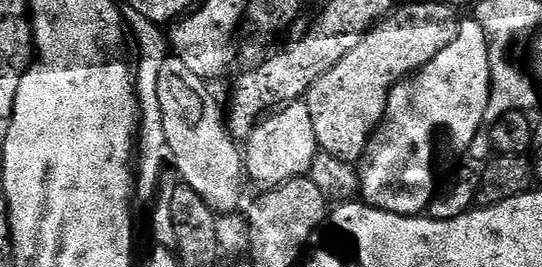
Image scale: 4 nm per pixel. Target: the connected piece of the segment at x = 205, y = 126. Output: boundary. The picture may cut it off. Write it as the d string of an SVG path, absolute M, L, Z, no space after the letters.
M178 58L165 59L160 66L158 78L158 102L162 102L162 126L166 130L166 142L172 160L178 164L179 179L187 183L192 189L213 208L213 211L234 211L240 204L244 180L246 184L246 169L243 151L237 146L237 137L228 130L225 109L216 101L216 96L208 92L209 81L203 76L194 74L186 62Z

